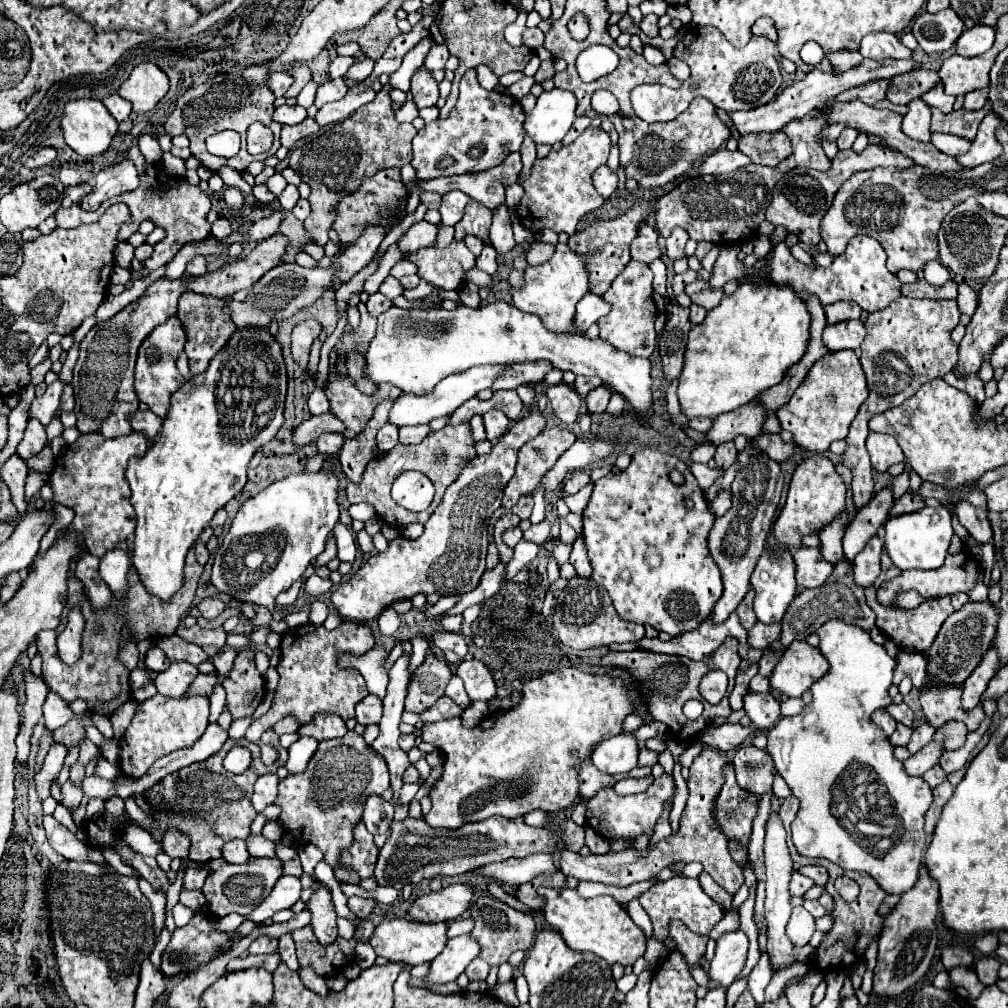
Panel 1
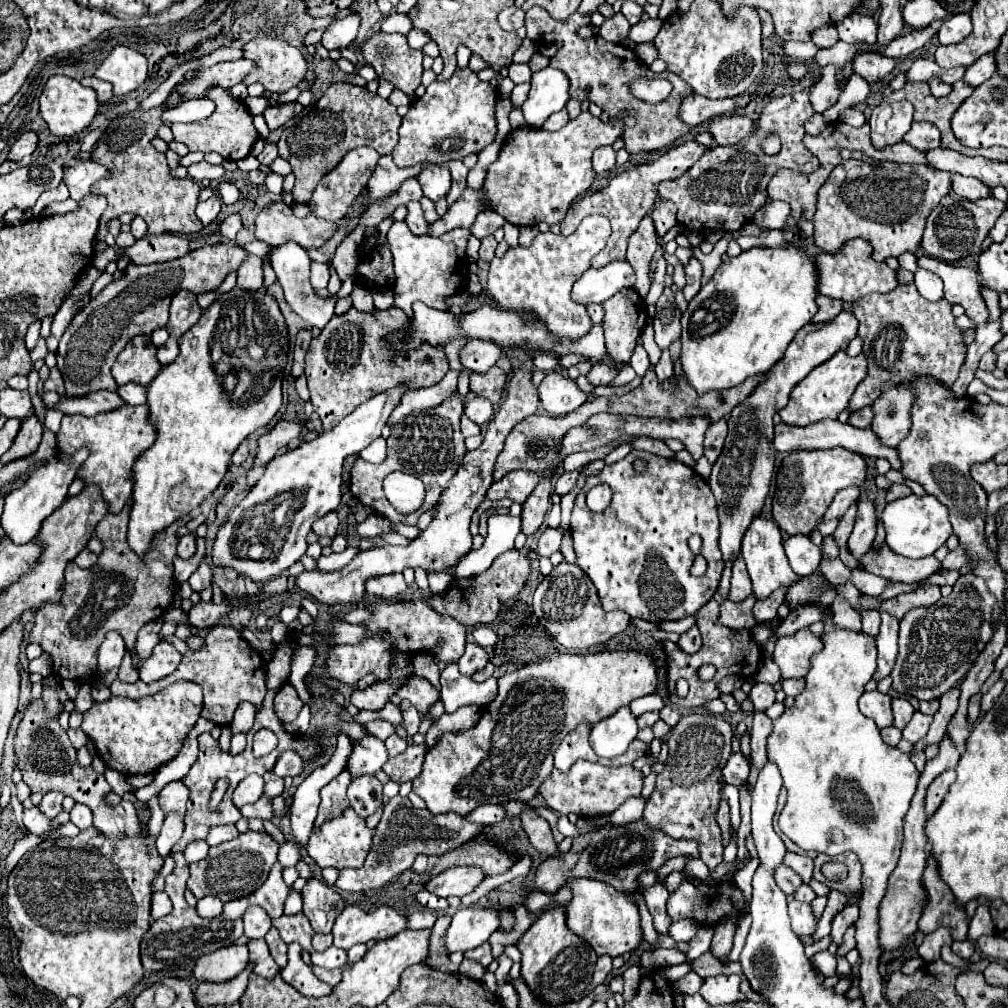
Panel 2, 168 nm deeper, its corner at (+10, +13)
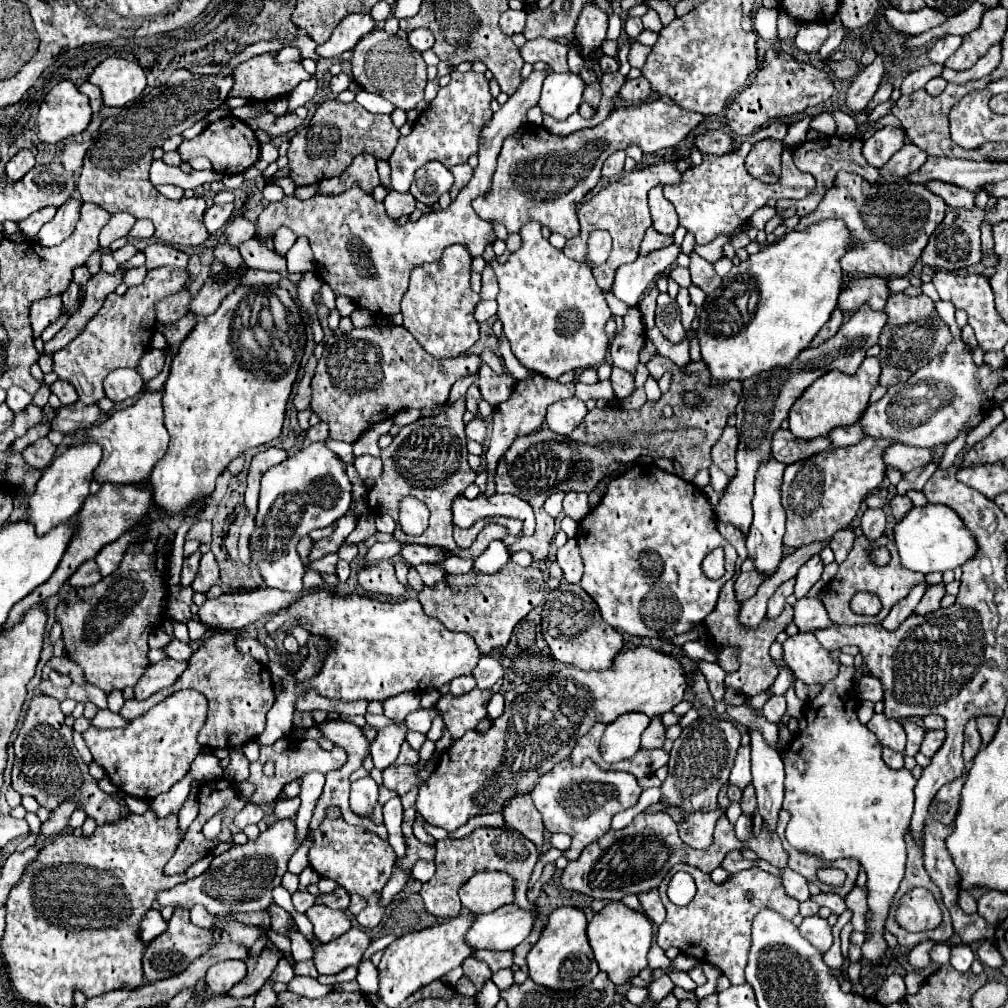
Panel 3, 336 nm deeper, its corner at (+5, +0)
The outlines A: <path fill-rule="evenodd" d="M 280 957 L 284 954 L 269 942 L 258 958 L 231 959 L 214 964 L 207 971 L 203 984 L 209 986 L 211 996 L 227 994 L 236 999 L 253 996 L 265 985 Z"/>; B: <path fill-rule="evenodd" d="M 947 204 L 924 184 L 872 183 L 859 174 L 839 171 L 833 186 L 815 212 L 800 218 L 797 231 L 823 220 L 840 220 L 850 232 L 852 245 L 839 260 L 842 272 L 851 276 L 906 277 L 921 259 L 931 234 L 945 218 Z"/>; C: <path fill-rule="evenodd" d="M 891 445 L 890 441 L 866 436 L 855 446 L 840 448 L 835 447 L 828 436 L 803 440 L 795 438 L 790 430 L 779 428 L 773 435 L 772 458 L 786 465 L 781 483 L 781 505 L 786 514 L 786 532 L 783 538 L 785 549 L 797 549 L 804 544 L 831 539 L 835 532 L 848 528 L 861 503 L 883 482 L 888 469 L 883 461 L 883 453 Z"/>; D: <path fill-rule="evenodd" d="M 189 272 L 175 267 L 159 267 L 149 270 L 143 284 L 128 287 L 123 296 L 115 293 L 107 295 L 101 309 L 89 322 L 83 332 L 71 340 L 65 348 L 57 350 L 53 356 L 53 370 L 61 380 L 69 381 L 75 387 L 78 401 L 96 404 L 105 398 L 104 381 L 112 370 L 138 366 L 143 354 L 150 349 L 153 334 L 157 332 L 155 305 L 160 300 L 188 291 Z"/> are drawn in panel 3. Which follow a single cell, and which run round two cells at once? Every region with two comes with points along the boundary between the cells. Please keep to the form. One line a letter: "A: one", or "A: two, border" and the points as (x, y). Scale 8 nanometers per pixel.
A: two, border (246, 959), (247, 968), (245, 975), (225, 993)
B: one
C: two, border (836, 448), (815, 453), (786, 465)
D: one

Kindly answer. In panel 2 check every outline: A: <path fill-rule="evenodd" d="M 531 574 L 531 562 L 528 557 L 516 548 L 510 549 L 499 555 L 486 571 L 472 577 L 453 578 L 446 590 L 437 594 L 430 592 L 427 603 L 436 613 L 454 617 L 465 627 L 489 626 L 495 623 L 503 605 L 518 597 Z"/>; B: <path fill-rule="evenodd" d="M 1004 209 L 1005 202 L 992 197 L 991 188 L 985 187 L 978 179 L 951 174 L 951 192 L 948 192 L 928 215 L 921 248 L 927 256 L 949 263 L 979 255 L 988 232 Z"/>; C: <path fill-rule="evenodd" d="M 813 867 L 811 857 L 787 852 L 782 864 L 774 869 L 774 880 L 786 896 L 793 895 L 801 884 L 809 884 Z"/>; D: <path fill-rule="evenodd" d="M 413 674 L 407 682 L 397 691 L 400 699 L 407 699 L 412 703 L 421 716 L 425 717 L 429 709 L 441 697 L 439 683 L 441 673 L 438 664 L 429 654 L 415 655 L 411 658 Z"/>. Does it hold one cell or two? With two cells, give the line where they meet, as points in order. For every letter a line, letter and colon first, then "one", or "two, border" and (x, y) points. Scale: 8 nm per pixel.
A: one
B: two, border (951, 192), (953, 191), (969, 199), (990, 196)
C: two, border (782, 864), (788, 866), (803, 883)
D: two, border (413, 674), (429, 680), (438, 688)

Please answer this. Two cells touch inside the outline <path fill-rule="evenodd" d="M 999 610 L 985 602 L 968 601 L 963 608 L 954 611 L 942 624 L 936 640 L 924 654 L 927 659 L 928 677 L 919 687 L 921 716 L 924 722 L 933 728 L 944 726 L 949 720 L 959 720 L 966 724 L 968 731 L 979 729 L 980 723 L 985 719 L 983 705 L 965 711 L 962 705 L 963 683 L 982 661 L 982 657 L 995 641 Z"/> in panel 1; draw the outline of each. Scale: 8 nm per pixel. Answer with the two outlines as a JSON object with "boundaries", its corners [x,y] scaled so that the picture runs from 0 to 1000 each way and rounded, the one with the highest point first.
{"boundaries":[[[[960,596],[955,603],[946,606],[935,619],[929,635],[917,649],[920,669],[924,675],[936,679],[955,680],[956,675],[974,656],[974,652],[987,636],[991,605],[977,597]]],[[[920,672],[917,679],[912,682],[914,710],[917,716],[926,722],[937,720],[941,714],[951,714],[958,718],[960,725],[971,723],[972,717],[977,713],[975,699],[957,705],[954,699],[955,680],[936,679]]]]}

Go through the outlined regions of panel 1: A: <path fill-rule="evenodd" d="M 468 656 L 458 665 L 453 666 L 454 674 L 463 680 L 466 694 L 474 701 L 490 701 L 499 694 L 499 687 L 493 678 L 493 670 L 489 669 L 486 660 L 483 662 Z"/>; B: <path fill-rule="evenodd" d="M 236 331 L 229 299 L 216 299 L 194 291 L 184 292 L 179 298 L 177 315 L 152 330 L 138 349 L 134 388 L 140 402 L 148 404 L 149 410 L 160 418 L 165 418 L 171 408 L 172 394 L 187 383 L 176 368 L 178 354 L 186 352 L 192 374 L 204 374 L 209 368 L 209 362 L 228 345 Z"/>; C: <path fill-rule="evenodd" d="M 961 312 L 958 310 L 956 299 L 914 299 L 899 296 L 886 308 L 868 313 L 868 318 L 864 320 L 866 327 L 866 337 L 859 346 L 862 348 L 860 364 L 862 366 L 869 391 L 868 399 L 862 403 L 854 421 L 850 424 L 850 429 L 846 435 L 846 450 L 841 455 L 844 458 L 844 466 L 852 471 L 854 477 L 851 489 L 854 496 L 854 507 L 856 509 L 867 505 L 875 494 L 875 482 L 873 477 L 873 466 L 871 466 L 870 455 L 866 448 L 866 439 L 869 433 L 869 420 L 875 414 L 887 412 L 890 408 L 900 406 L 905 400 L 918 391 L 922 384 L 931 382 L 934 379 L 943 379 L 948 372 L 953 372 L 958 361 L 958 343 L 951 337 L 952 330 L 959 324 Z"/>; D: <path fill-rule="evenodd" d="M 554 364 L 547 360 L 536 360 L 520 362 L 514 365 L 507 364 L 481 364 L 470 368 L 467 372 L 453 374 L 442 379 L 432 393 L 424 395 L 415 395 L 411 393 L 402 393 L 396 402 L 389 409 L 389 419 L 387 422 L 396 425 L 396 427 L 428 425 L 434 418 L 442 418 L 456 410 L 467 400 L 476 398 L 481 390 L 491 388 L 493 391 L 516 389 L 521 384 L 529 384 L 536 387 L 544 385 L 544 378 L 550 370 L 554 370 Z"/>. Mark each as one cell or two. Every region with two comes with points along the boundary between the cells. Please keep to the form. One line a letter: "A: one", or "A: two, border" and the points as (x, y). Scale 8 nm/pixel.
A: one
B: two, border (178, 314), (178, 318), (186, 331), (183, 350)
C: one
D: two, border (511, 365), (491, 385), (491, 388)

